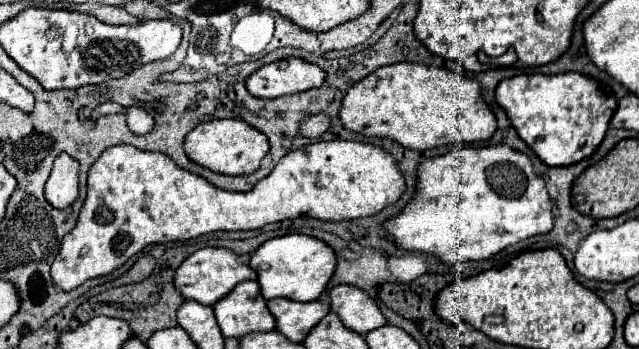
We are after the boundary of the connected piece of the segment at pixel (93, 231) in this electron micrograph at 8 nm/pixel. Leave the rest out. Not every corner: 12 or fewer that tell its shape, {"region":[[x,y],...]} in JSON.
{"region":[[320,141],[248,193],[164,153],[106,149],[52,279],[152,243],[300,215],[368,217],[404,191],[390,153]]}

